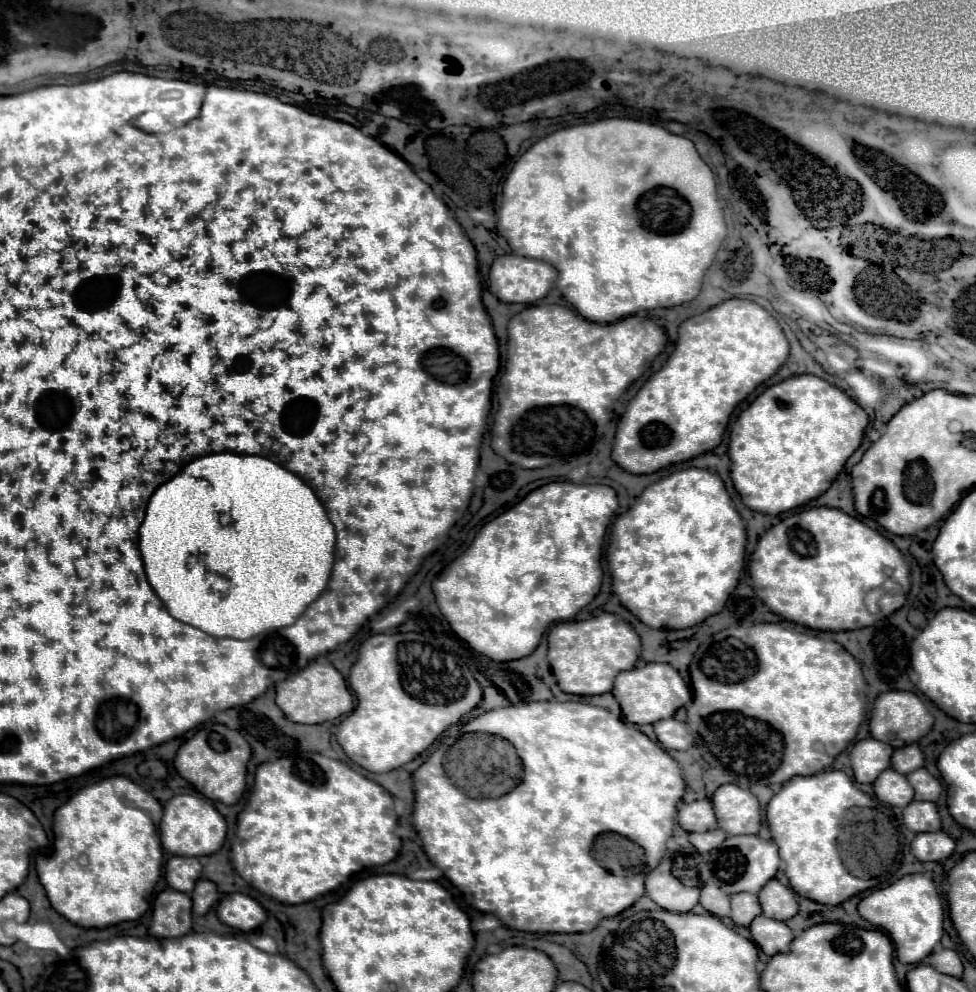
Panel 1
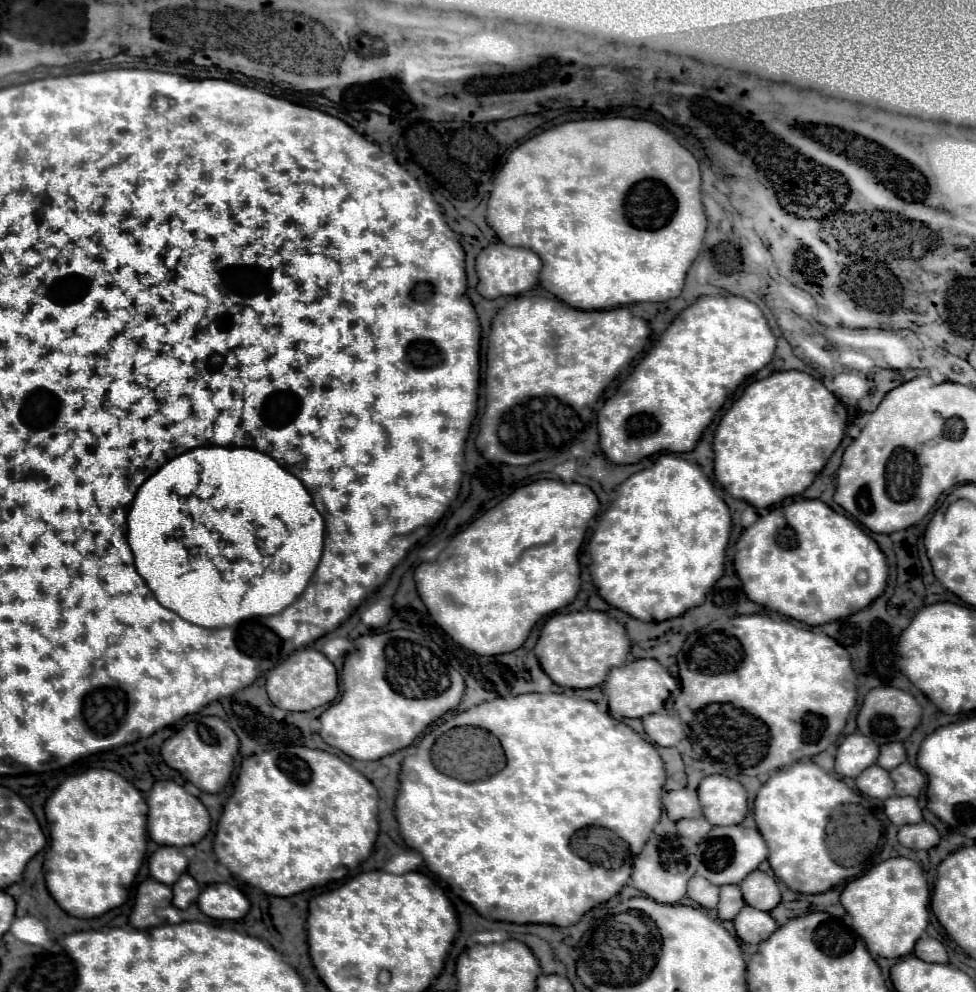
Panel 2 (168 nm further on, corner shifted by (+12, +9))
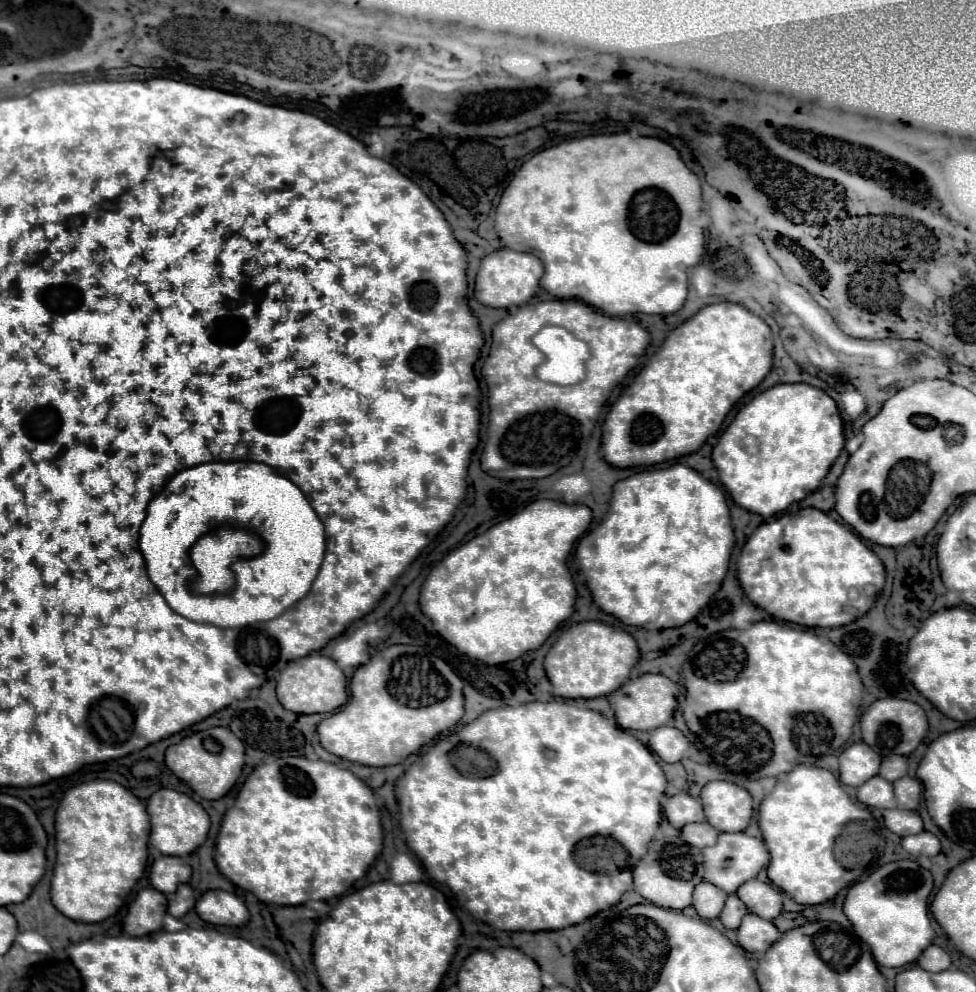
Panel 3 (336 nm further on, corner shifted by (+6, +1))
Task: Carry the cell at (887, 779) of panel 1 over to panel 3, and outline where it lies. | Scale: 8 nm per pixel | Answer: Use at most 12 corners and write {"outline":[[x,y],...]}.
{"outline":[[873,776],[857,800],[871,808],[897,808],[893,784]]}

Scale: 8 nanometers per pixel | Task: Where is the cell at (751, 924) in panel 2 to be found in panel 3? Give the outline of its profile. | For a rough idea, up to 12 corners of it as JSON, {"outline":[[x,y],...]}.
{"outline":[[757,914],[741,922],[741,948],[765,952],[781,938],[773,922]]}

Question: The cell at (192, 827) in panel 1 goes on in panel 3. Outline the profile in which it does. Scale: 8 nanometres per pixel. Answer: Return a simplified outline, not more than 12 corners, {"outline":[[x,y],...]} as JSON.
{"outline":[[161,788],[147,800],[149,846],[195,852],[209,816],[187,794]]}

